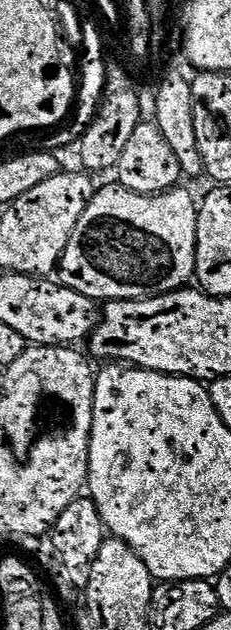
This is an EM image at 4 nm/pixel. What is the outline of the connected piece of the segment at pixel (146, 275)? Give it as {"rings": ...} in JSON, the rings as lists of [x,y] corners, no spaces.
{"rings":[[[112,186],[100,188],[85,204],[85,212],[65,246],[69,252],[69,259],[64,259],[69,263],[65,271],[85,275],[85,267],[89,267],[93,279],[69,279],[69,283],[73,288],[81,287],[81,292],[89,291],[89,299],[94,301],[147,299],[184,288],[196,269],[195,199],[184,187],[148,196]]]}

